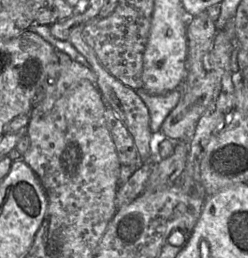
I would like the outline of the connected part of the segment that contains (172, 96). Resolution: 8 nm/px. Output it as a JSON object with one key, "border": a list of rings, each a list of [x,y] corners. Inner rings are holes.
{"border":[[[143,87],[134,91],[148,109],[151,133],[158,133],[166,117],[179,103],[181,90],[176,89],[162,95],[151,95]]]}

